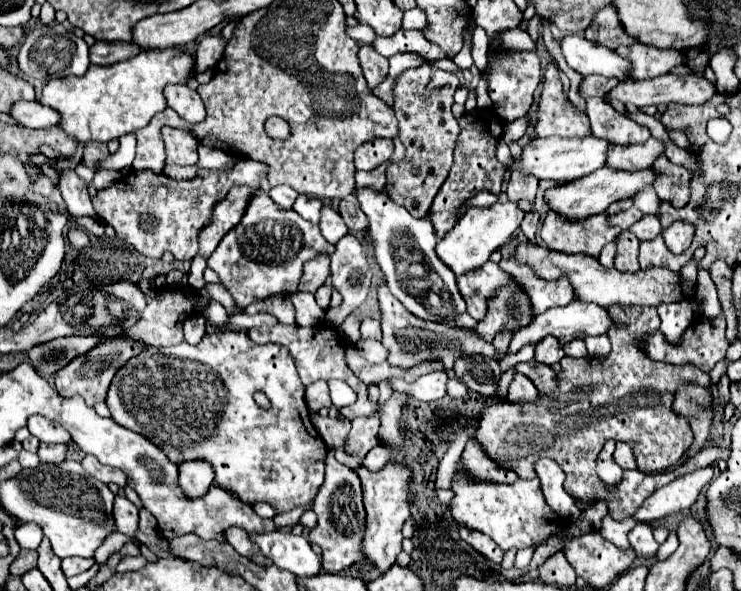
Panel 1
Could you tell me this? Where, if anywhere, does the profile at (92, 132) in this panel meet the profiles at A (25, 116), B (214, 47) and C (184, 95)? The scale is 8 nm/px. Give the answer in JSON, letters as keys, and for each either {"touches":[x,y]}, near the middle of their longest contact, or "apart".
{"A":{"touches":[52,109]},"B":{"touches":[193,67]},"C":{"touches":[167,85]}}

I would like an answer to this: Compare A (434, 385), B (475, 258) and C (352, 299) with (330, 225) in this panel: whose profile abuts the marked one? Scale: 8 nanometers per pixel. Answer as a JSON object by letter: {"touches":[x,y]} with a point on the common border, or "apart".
{"A":"apart","B":"apart","C":{"touches":[341,237]}}

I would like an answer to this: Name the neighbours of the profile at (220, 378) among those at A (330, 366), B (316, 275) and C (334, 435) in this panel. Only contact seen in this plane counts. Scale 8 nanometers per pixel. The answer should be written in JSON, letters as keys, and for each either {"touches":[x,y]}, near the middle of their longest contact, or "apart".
{"A":{"touches":[289,352]},"B":"apart","C":{"touches":[317,430]}}

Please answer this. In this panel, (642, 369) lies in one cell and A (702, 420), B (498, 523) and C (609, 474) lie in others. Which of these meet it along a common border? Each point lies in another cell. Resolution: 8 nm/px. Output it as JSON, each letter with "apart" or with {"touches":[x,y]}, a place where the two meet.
{"A":{"touches":[681,415]},"B":{"touches":[528,479]},"C":{"touches":[596,460]}}

